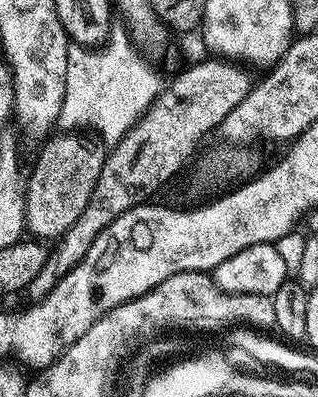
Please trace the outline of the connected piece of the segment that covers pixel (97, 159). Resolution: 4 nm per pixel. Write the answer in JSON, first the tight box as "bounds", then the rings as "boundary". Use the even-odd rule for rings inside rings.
{"bounds":[25,132,107,240],"boundary":[[[85,132],[61,133],[65,134],[54,133],[40,143],[37,163],[29,174],[29,186],[27,182],[25,224],[28,233],[37,240],[62,238],[67,228],[79,220],[87,200],[91,200],[91,192],[95,192],[95,180],[99,180],[107,157],[105,143],[96,137],[88,138]]]}

